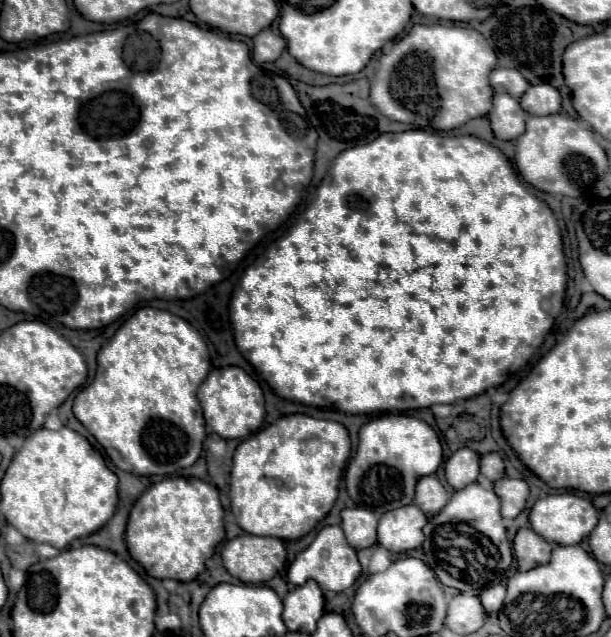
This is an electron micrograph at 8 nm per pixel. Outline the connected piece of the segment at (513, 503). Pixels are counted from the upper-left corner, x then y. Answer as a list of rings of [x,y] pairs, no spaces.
[[[501,477],[499,481],[495,481],[495,493],[501,497],[501,515],[515,519],[525,509],[529,485],[523,479]]]

